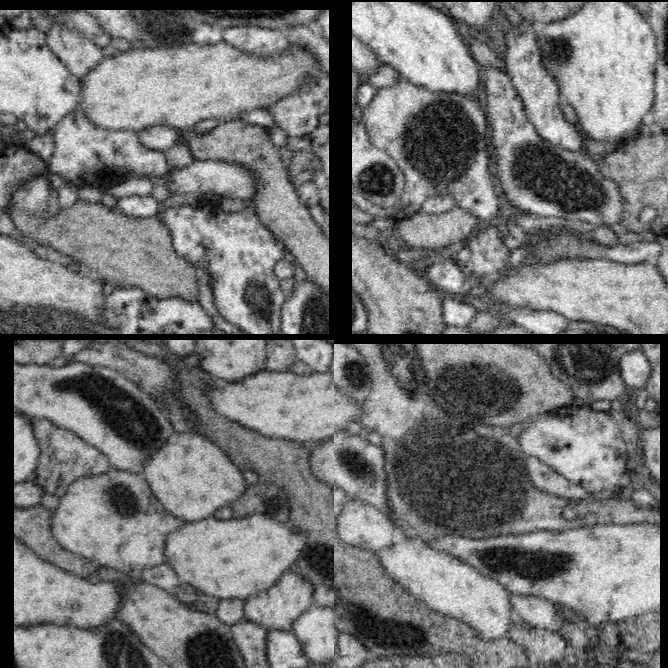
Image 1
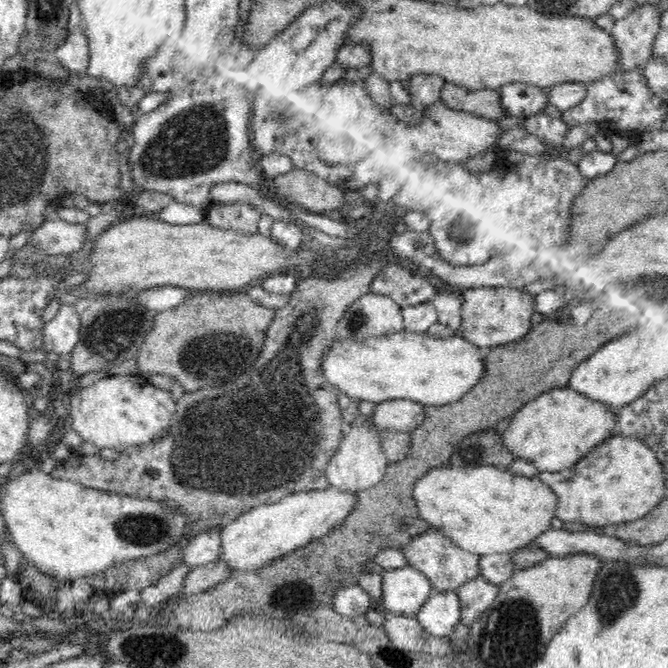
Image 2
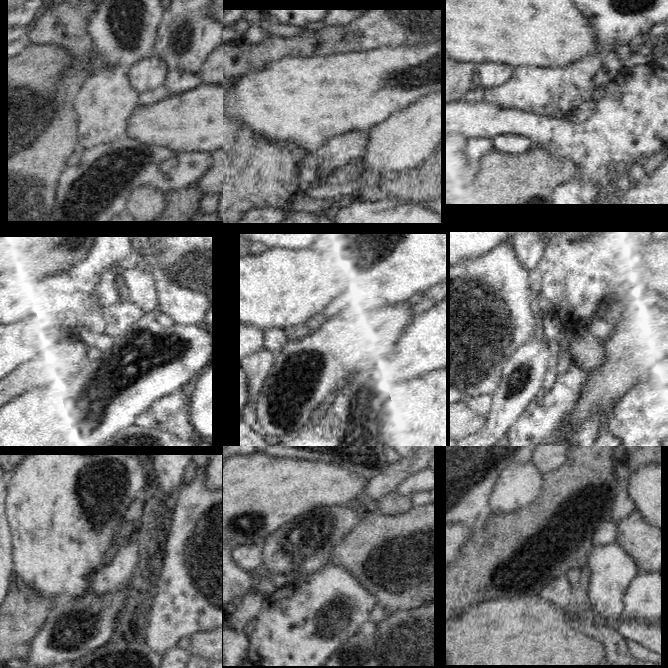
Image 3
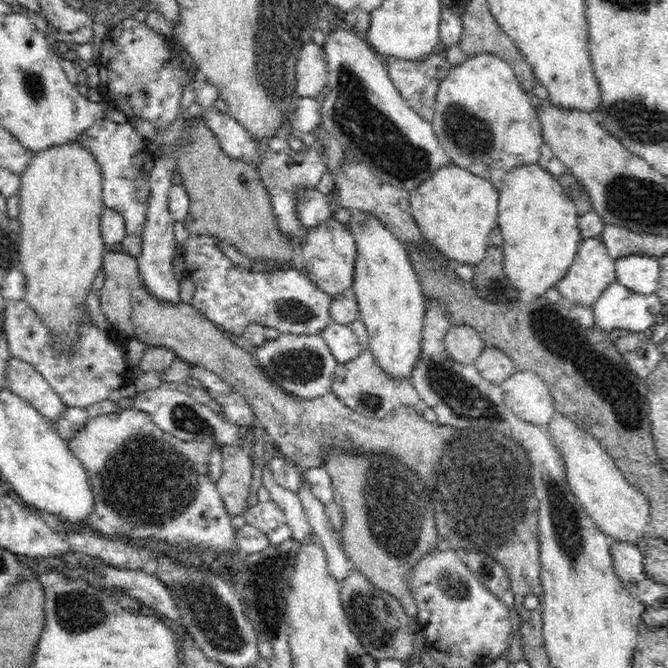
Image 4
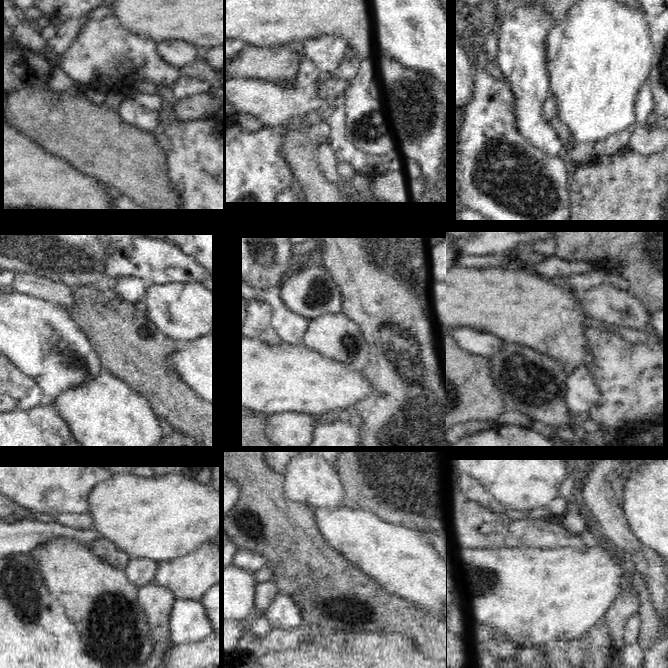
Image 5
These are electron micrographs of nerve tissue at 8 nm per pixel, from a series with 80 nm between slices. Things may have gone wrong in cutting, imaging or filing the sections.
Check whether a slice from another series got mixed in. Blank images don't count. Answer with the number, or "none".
none

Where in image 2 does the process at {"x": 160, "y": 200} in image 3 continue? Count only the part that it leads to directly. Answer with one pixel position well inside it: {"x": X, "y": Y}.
{"x": 403, "y": 415}

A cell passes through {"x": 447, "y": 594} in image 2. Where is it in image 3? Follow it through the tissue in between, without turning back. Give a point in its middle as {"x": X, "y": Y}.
{"x": 646, "y": 597}

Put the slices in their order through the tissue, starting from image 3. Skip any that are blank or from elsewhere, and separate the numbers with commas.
3, 4, 1, 5, 2

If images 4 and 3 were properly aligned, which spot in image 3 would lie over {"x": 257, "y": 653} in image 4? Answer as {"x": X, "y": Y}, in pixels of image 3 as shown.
{"x": 56, "y": 659}

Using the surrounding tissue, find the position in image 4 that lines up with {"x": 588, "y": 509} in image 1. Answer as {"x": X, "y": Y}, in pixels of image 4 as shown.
{"x": 525, "y": 618}

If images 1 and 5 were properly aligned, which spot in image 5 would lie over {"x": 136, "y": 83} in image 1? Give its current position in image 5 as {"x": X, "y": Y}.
{"x": 163, "y": 0}

